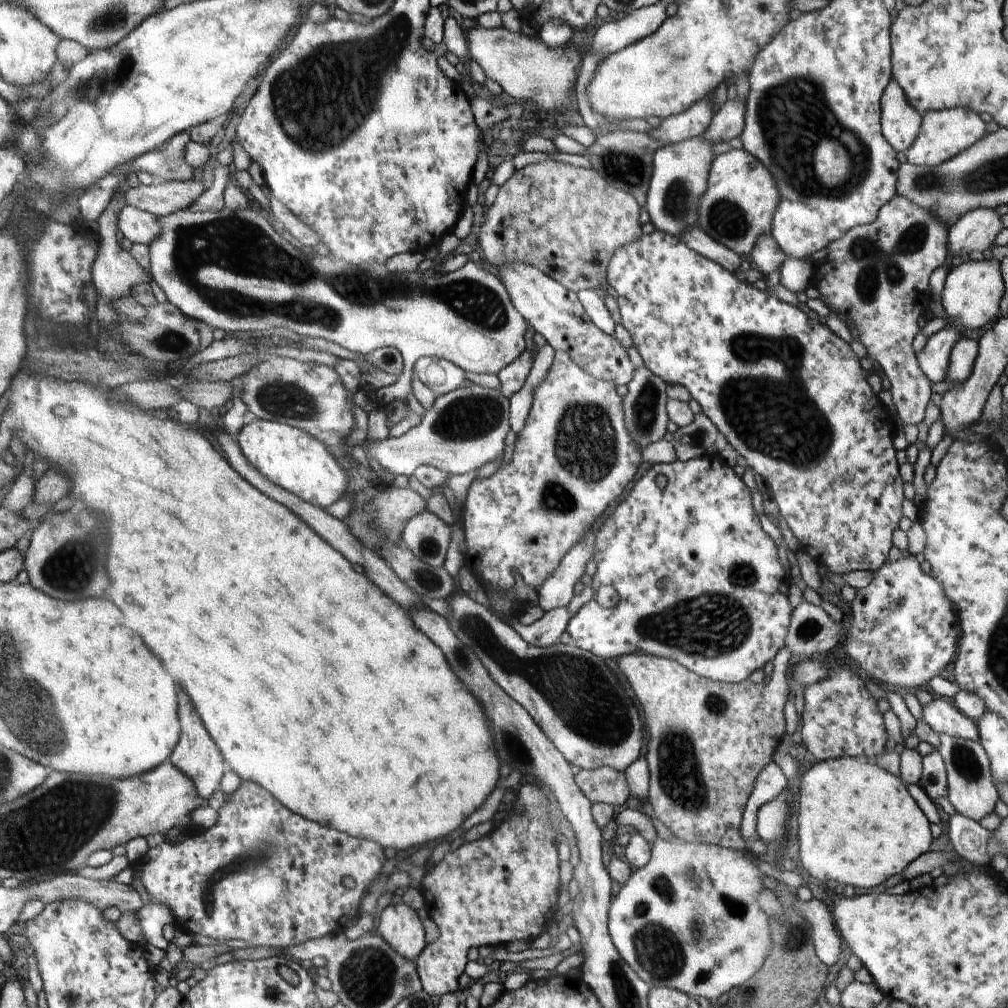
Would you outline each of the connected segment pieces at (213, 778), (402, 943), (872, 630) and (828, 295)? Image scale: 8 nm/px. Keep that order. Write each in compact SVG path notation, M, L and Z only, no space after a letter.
M182 693L182 724L181 730L186 730L186 734L182 735L182 746L178 746L178 750L174 751L174 758L169 758L169 761L173 763L178 770L181 770L184 774L189 775L193 779L194 784L197 786L197 791L208 800L208 796L218 788L220 780L224 772L222 772L222 754L221 749L214 742L212 735L209 733L208 728L204 725L196 708L193 706L193 702L187 694Z
M406 904L388 905L380 916L375 931L396 951L410 961L415 961L427 948L424 925L420 924L418 911Z
M915 558L888 561L873 575L871 583L857 590L854 600L851 601L852 630L844 634L844 650L864 668L868 679L876 684L889 684L898 690L912 692L927 688L930 679L938 675L957 654L958 623L953 602L945 595L936 578L922 571Z
M896 193L878 211L876 220L867 225L858 225L831 242L826 247L828 268L815 275L815 284L819 298L830 310L844 322L850 320L859 330L860 342L867 350L869 363L882 368L890 381L890 392L896 410L904 425L920 424L924 420L924 411L930 402L931 382L919 368L912 341L921 331L918 318L930 308L932 296L929 276L945 261L948 229L932 213L923 211L903 196Z

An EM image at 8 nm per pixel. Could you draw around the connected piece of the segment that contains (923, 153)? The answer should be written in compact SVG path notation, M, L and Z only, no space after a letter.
M964 107L943 111L928 111L921 116L921 127L916 140L908 149L907 162L918 166L938 166L970 148L986 135L986 123L978 113Z

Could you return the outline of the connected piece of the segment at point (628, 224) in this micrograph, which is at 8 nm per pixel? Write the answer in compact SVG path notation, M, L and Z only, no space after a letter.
M555 160L529 164L514 171L512 177L499 188L495 202L487 209L486 220L478 234L479 245L484 252L481 261L499 271L513 263L535 266L575 293L582 289L601 288L600 280L607 276L606 266L609 266L614 253L643 235L638 216L640 208L633 195L610 186L606 178L592 168L585 169Z

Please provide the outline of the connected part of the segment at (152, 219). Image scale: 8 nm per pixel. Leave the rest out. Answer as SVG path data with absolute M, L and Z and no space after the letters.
M128 204L120 210L117 230L133 244L148 246L161 233L158 219L151 212Z

